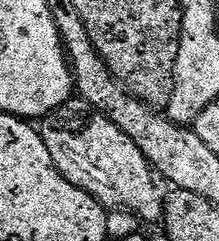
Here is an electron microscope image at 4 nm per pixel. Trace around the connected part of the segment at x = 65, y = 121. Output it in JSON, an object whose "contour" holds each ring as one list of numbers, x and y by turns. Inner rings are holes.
{"contour":[[65,110,63,113,49,113,43,116,38,130,46,149,50,149,50,157,54,165,74,185,78,185,86,193,90,193,99,203,108,209,123,209,136,212,137,217,145,224,161,218,164,213,162,191,156,188,158,184,154,168,148,159,110,121,99,113,79,115,76,111]]}

